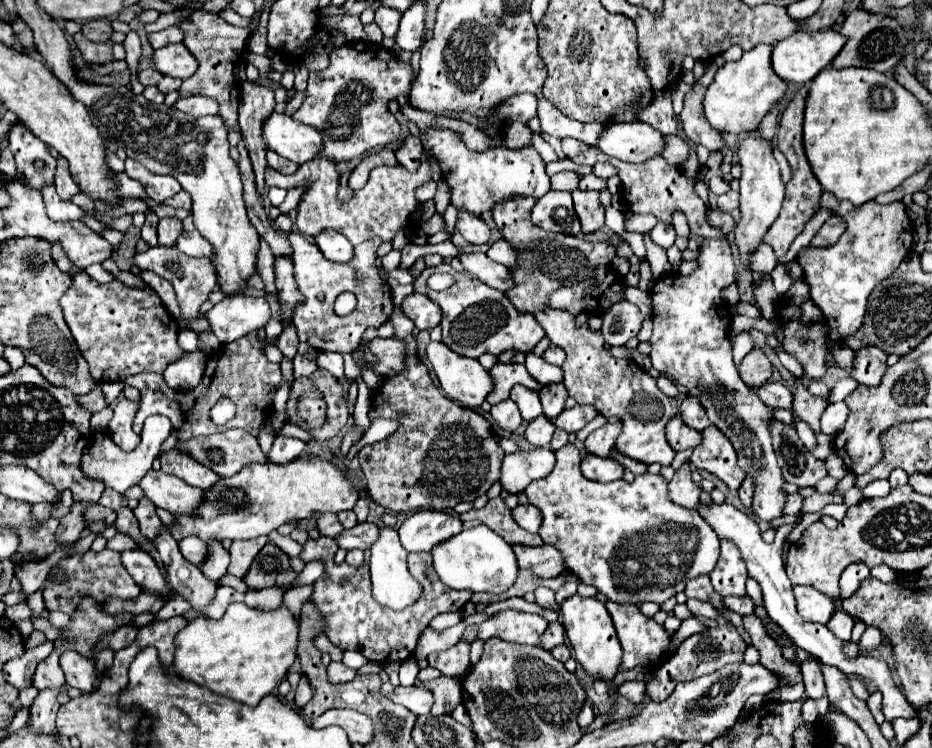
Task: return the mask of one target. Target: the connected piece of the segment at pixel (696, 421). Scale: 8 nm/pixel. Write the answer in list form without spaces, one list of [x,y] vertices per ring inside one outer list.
[[[690,395],[680,405],[680,417],[688,427],[692,427],[696,431],[704,431],[710,425],[710,419],[704,413],[704,407],[700,405],[700,401],[696,397],[690,397]]]

